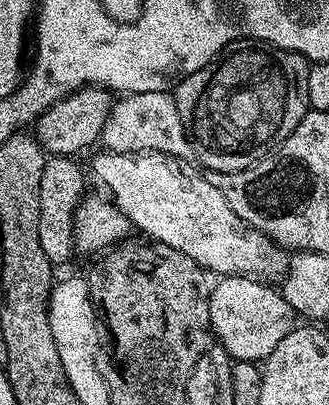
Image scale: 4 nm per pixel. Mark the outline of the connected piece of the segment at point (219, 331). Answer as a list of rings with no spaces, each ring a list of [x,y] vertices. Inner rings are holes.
[[[224,276],[213,285],[208,325],[215,341],[237,362],[263,363],[278,343],[297,325],[298,315],[267,281],[243,276]]]

